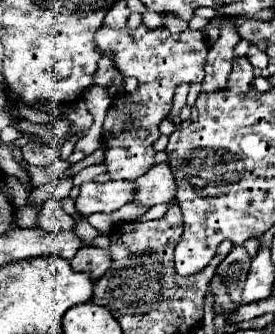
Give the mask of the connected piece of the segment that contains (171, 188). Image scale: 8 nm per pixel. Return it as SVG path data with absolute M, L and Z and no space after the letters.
M168 162L156 164L146 174L136 178L134 184L136 184L134 202L144 204L144 206L170 204L174 200L174 194L176 194L174 176L168 168Z

